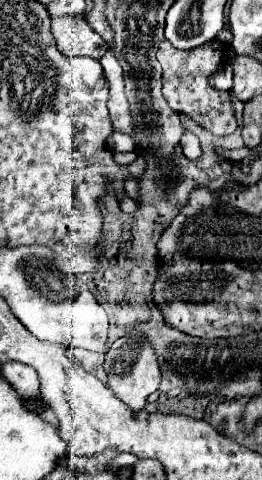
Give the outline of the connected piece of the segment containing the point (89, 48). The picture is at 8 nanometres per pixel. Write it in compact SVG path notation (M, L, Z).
M62 16L52 20L52 34L66 56L90 56L100 60L108 44L96 34L84 16Z

